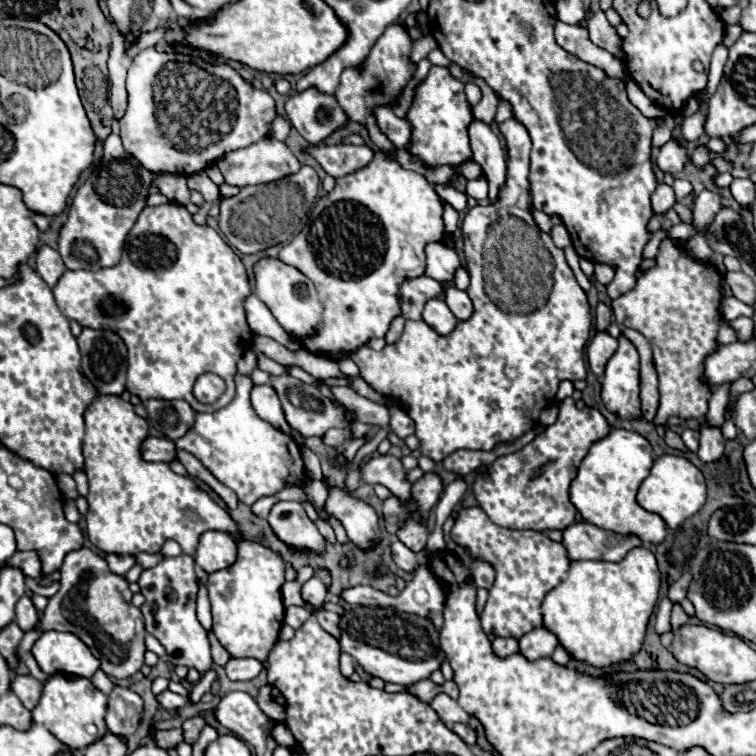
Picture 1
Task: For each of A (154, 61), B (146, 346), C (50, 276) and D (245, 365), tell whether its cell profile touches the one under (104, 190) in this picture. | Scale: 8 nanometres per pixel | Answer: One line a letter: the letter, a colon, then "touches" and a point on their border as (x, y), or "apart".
A: touches (135, 157)
B: touches (121, 251)
C: touches (61, 258)
D: apart

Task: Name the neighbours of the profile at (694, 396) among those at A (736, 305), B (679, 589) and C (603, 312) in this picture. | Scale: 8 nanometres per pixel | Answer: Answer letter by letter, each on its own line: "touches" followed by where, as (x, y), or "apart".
A: touches (719, 307)
B: apart
C: touches (612, 313)

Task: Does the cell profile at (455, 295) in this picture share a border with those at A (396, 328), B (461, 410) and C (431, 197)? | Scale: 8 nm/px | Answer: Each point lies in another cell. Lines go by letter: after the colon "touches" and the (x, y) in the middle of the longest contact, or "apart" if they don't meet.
A: apart
B: touches (472, 307)
C: apart

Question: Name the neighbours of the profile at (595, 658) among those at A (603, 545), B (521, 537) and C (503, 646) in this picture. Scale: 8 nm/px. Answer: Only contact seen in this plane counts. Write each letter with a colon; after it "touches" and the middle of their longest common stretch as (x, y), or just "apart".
A: touches (605, 559)
B: touches (549, 591)
C: apart

